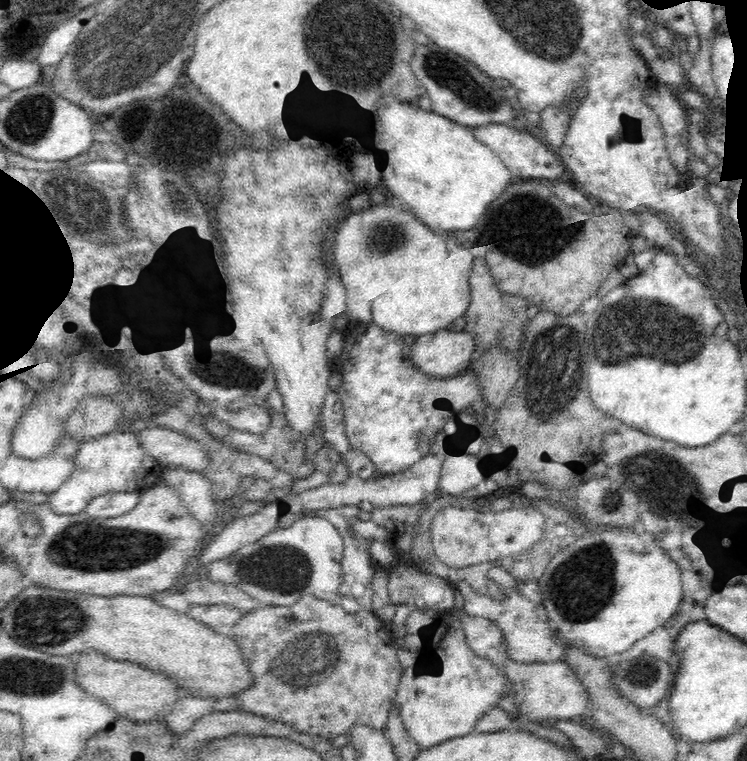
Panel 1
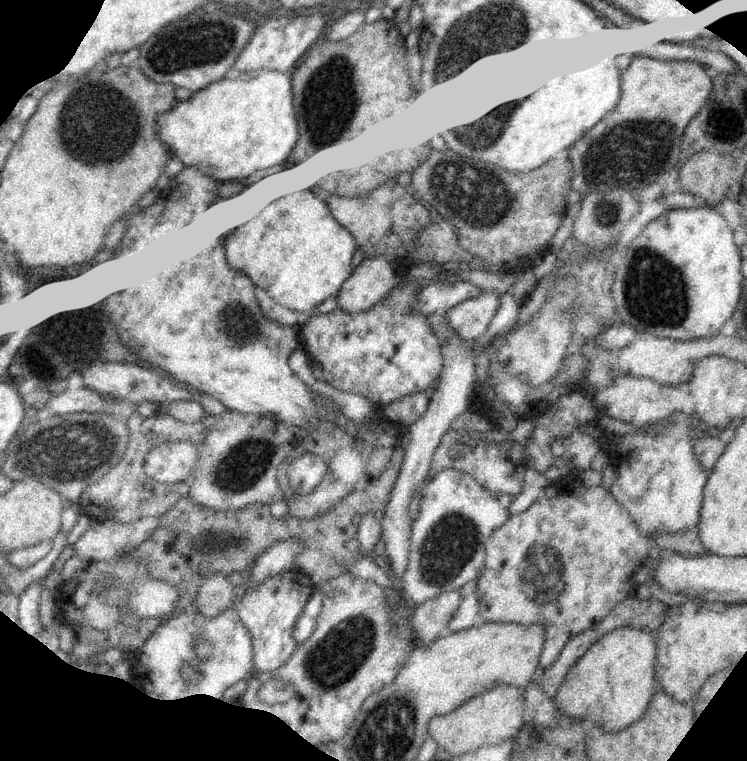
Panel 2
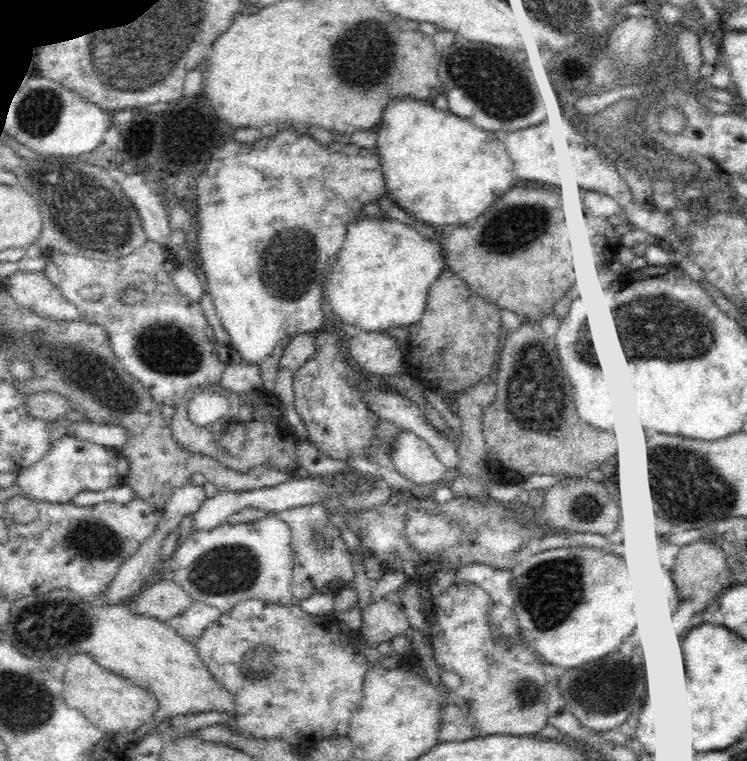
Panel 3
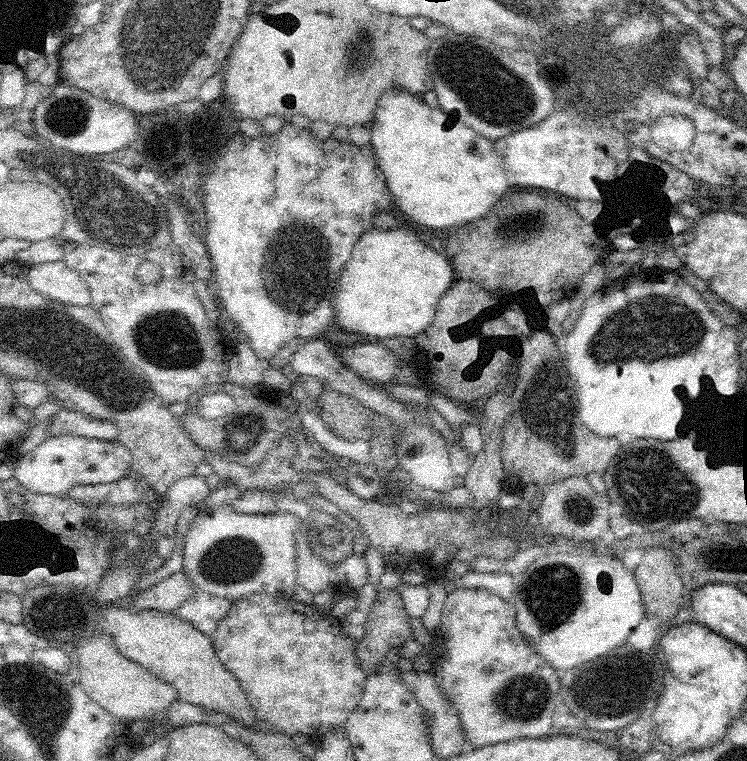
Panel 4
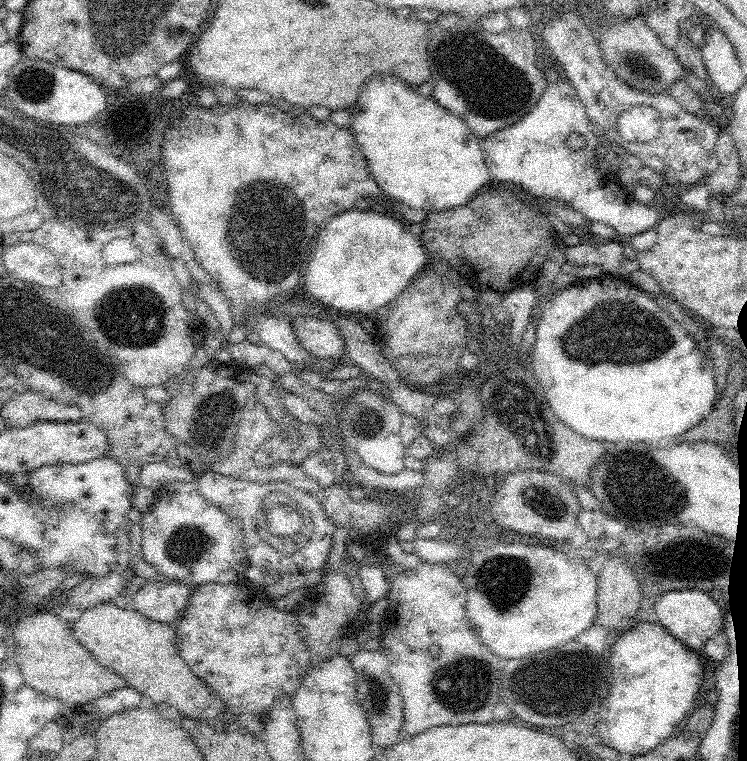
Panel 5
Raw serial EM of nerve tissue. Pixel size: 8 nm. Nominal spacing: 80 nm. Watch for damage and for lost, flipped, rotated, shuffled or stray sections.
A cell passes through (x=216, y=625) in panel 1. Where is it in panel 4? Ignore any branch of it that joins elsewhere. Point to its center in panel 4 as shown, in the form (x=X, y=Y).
(x=203, y=611)

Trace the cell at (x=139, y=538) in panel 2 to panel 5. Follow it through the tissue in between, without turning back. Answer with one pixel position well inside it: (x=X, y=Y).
(x=30, y=263)

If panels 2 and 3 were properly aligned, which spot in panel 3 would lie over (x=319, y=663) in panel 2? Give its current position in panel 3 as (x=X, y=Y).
(x=68, y=531)

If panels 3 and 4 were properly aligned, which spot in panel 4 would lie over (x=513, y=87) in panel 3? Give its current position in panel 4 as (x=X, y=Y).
(x=499, y=87)

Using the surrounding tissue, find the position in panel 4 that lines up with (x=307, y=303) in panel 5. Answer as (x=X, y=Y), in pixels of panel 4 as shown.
(x=338, y=330)

